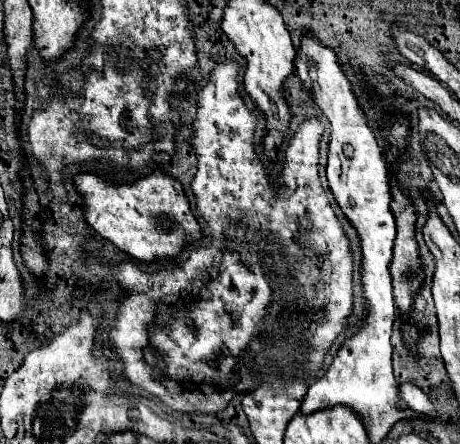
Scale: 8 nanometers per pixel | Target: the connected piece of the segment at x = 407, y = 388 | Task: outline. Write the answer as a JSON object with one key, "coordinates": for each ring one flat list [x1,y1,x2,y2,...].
{"coordinates":[[404,382,398,386,398,398,400,402,406,406,406,408,412,408,416,412,422,412,422,414,430,414,430,416,436,416,436,408,430,404,430,400,426,398,426,394,410,384,410,382]]}

